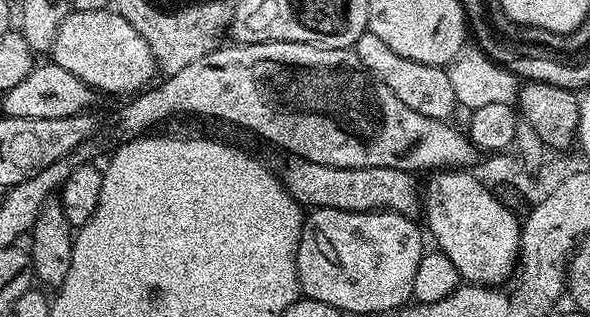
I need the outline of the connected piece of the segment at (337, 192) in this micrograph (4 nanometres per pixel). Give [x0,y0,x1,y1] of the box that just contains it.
[280,157,420,217]

